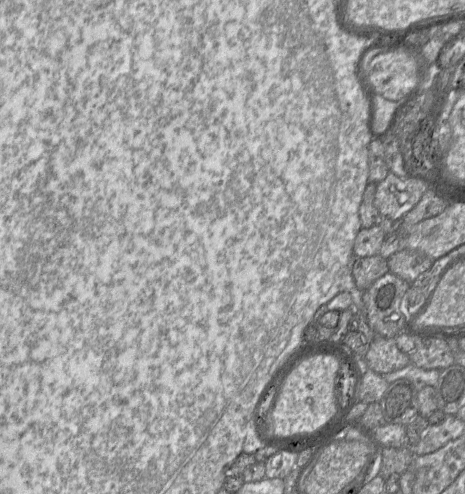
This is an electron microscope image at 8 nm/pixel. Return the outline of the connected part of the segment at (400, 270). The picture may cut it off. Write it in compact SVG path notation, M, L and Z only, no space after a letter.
M400 249L387 259L387 264L389 272L412 283L420 274L431 268L433 261L425 254Z

